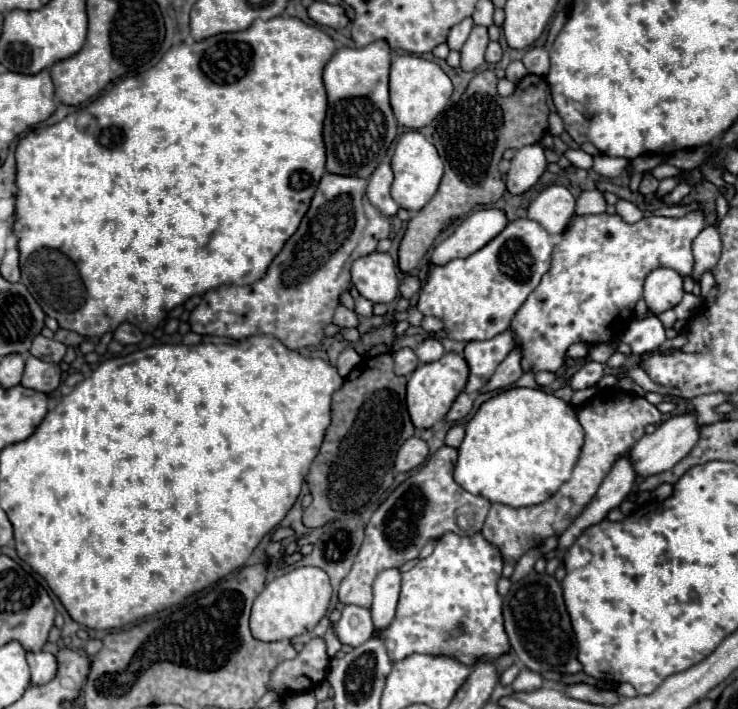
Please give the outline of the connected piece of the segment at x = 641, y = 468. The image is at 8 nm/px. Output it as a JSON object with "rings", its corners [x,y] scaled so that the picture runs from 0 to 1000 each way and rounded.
{"rings":[[[928,581],[928,584],[909,587],[896,601],[890,601],[890,606],[885,612],[874,612],[855,632],[852,643],[858,649],[860,666],[866,671],[882,671],[882,669],[893,669],[893,666],[901,666],[901,663],[912,660],[947,623],[947,609],[950,609],[950,601],[944,595],[944,581]]]}

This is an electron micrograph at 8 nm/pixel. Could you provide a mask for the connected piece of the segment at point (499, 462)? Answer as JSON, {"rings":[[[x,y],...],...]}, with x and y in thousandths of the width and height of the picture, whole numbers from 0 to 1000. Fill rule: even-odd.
{"rings":[[[690,547],[654,567],[630,598],[617,680],[644,700],[692,717],[733,711],[771,677],[787,629],[790,604],[768,567],[730,547]]]}

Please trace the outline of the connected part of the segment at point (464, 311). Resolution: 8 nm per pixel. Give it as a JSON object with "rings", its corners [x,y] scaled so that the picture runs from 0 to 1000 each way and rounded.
{"rings":[[[703,307],[690,313],[665,341],[633,364],[589,375],[568,412],[565,437],[600,451],[611,480],[660,480],[690,463],[698,440],[747,378],[752,333],[730,313]]]}

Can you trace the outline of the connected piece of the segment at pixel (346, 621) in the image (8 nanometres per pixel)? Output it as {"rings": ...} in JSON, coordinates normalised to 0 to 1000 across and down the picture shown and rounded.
{"rings":[[[467,855],[462,863],[462,874],[457,877],[457,897],[462,908],[489,911],[505,897],[505,877],[497,858]]]}

